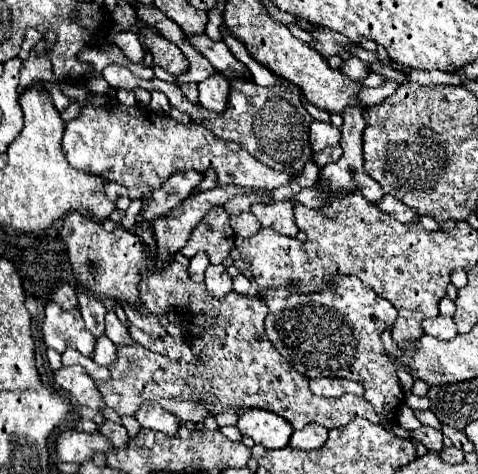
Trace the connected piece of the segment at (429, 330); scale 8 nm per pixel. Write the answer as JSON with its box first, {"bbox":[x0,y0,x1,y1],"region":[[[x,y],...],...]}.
{"bbox":[423,316,457,340],"region":[[[435,316],[435,318],[427,318],[423,320],[423,332],[429,336],[435,336],[437,340],[453,340],[457,336],[457,328],[455,322],[451,318],[445,316]]]}

